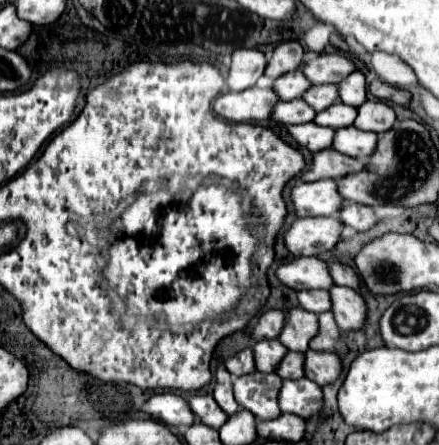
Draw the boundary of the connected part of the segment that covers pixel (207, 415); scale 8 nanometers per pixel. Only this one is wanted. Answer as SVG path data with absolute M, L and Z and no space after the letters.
M193 395L189 399L189 407L205 425L215 427L215 429L219 429L221 423L225 423L225 419L227 419L225 411L221 411L221 407L217 407L217 401L211 395Z

